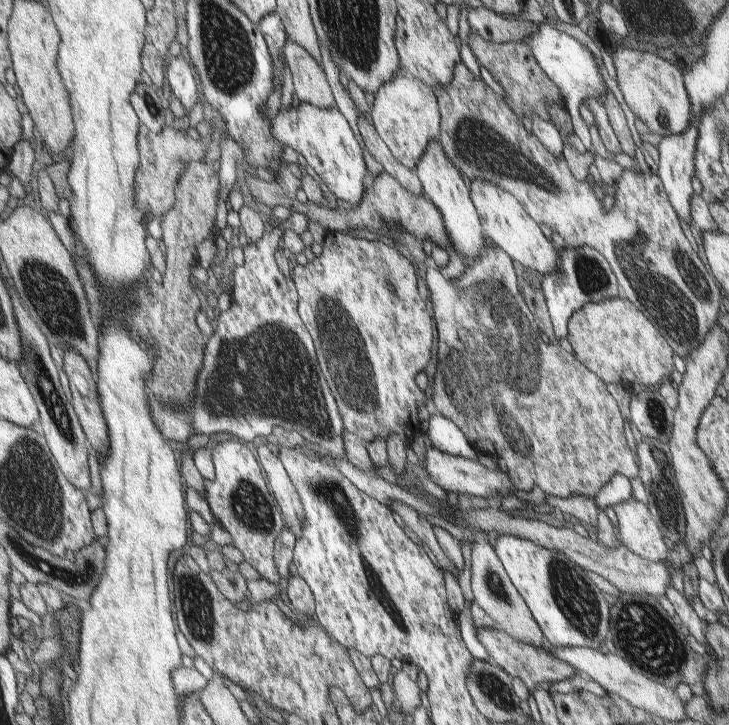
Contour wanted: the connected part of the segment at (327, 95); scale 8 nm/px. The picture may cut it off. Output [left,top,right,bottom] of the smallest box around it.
[281,40,333,109]

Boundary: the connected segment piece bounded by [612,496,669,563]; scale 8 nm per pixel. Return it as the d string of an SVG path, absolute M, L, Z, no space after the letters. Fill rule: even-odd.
M635 498L612 506L617 519L620 545L650 563L665 563L668 549L647 506Z

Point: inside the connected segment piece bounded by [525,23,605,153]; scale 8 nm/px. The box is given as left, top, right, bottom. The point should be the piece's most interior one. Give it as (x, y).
(568, 63)

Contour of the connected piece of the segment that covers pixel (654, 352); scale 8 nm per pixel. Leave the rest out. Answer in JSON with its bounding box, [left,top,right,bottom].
[566,298,673,388]

